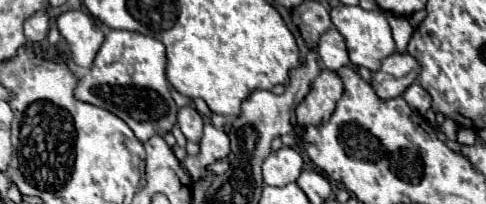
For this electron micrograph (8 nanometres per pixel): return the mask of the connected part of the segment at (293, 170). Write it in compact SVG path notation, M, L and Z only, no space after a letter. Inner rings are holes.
M282 147L278 151L272 151L266 157L266 161L262 163L264 183L276 185L276 187L292 183L298 179L302 165L304 165L304 161L302 161L300 153L292 147Z

